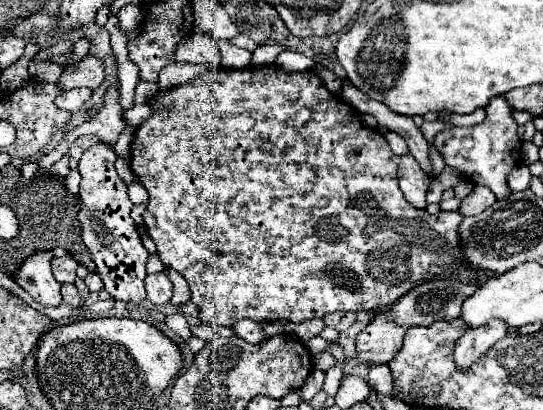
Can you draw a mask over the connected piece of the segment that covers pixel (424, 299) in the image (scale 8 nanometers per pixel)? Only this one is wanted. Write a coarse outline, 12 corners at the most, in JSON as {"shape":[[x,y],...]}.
{"shape":[[431,279],[355,337],[357,361],[385,365],[409,327],[457,319],[479,285]]}

